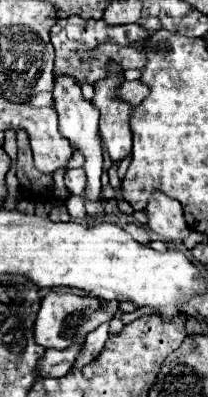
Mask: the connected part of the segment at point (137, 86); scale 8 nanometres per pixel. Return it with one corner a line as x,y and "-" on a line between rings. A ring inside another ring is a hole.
123,81
117,87
117,97
129,105
139,105
149,95
149,87
141,81

